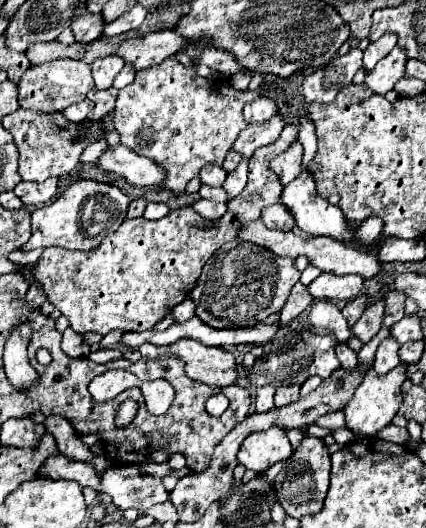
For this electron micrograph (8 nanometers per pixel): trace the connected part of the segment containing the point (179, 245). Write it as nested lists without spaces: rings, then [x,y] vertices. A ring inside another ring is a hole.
[[[292,118],[286,122],[282,134],[278,136],[276,142],[263,146],[256,150],[250,158],[250,170],[248,170],[248,184],[246,188],[228,202],[228,212],[224,218],[218,222],[208,222],[204,220],[198,212],[192,210],[192,206],[186,208],[176,208],[170,210],[164,218],[160,220],[146,220],[144,216],[140,218],[128,218],[124,224],[108,234],[104,242],[90,252],[84,250],[66,250],[66,248],[46,248],[44,254],[38,260],[38,270],[40,280],[44,280],[44,292],[48,302],[54,304],[56,310],[60,310],[68,320],[70,328],[78,334],[84,332],[98,332],[100,336],[106,336],[114,330],[132,330],[132,332],[144,332],[152,330],[156,322],[166,318],[176,304],[186,300],[196,286],[204,262],[226,242],[238,240],[238,234],[242,232],[244,224],[256,222],[262,216],[262,210],[266,206],[278,204],[280,194],[282,194],[282,184],[276,178],[276,174],[270,170],[270,160],[284,152],[298,136],[298,118]]]

